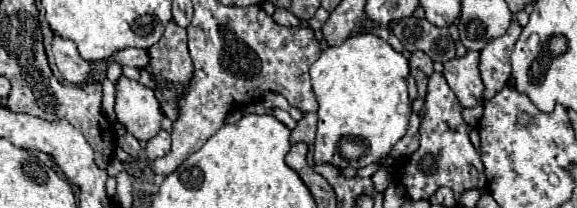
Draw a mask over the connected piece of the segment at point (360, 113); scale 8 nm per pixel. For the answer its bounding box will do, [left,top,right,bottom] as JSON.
[310,33,412,169]

